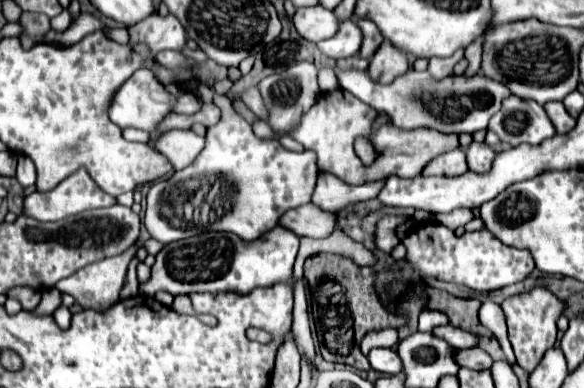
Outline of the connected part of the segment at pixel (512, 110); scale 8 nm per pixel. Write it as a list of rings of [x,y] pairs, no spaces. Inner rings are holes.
[[[506,97],[496,115],[492,115],[488,129],[494,131],[502,143],[512,147],[520,143],[542,143],[556,133],[542,105],[532,99]]]

